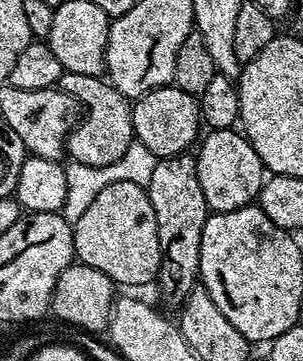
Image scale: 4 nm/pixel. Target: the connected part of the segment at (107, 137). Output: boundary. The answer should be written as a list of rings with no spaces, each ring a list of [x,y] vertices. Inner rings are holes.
[[[64,71],[57,86],[62,92],[76,98],[84,108],[84,116],[86,112],[85,120],[83,116],[69,134],[66,144],[68,157],[74,162],[93,167],[117,162],[135,140],[133,108],[129,97],[116,92],[113,85],[101,76],[89,74],[71,74]]]

